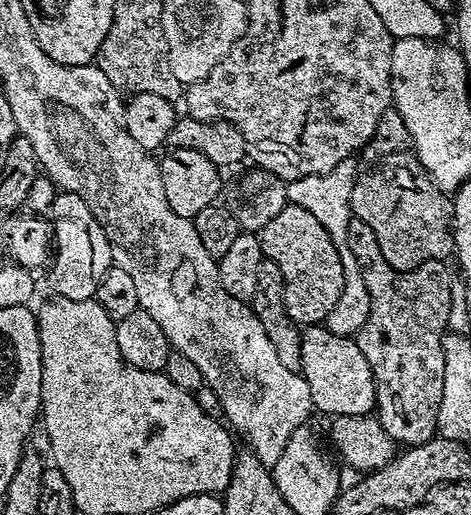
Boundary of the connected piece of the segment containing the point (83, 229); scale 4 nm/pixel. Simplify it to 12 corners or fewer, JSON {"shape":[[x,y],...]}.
{"shape":[[56,195],[53,291],[87,300],[114,265],[79,196]]}

